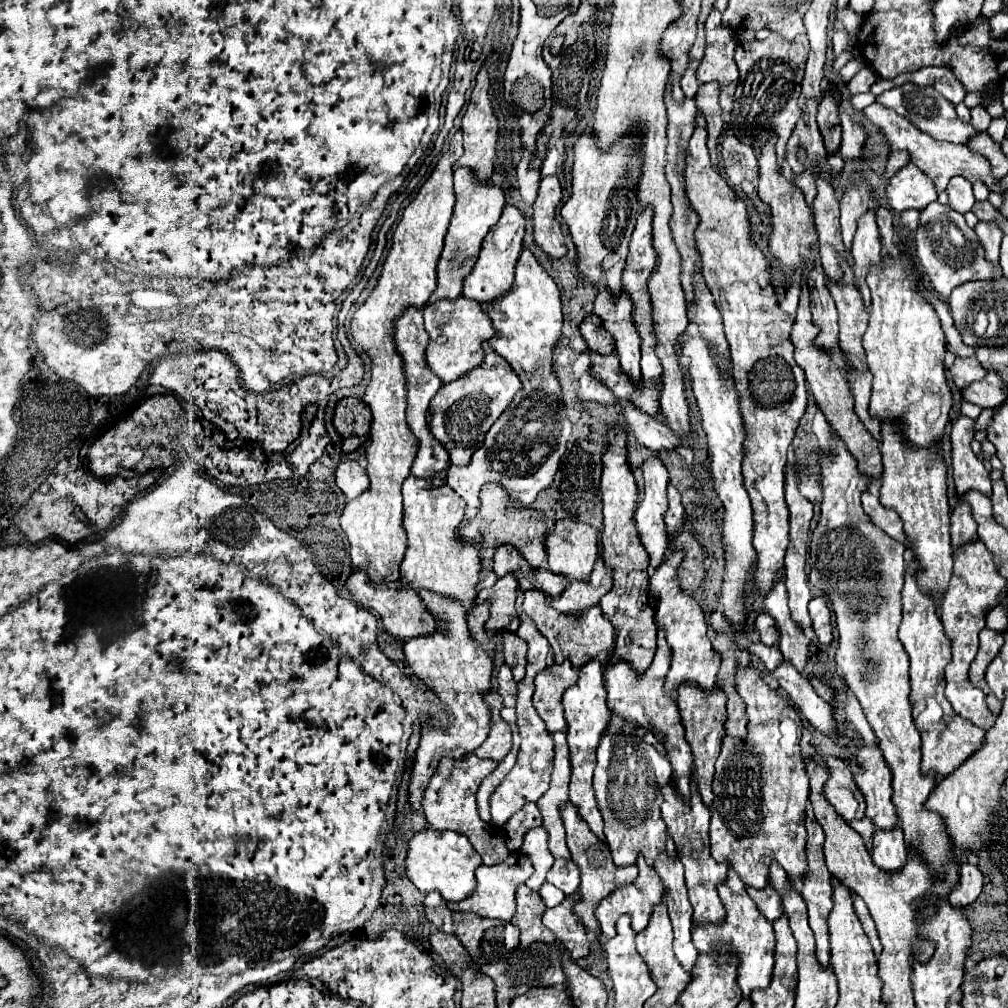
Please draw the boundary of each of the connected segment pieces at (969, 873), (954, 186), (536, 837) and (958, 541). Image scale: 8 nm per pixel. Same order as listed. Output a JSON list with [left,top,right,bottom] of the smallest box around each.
[[949,864,983,908],[947,176,975,214],[523,826,553,890],[951,504,977,548]]

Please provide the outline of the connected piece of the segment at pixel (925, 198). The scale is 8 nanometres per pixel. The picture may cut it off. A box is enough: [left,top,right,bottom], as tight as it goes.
[887,164,937,212]

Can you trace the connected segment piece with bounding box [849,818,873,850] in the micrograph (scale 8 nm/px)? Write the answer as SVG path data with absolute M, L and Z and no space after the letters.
M869 818L849 822L849 826L861 834L861 838L863 838L863 842L865 842L867 850L869 850L869 848L873 848L873 842L871 842L871 838L873 838L873 822L871 822Z

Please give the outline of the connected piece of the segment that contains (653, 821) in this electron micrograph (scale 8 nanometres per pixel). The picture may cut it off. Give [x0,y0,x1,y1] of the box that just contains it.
[595,716,677,866]

